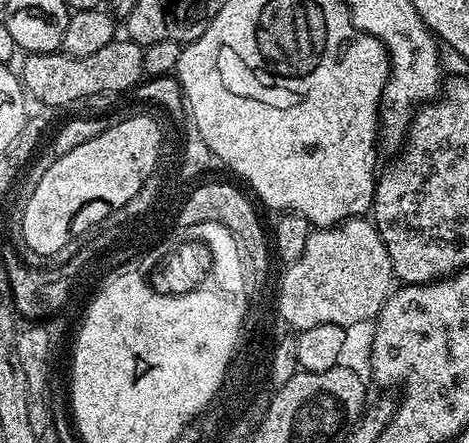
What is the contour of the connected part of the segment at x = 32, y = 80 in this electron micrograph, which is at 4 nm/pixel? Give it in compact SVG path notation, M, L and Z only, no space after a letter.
M115 40L100 48L100 52L92 52L92 56L83 58L74 58L65 52L32 54L20 69L20 81L46 106L70 106L73 102L75 105L81 103L84 96L97 94L121 96L125 90L133 91L143 81L142 51L143 47L137 42Z

